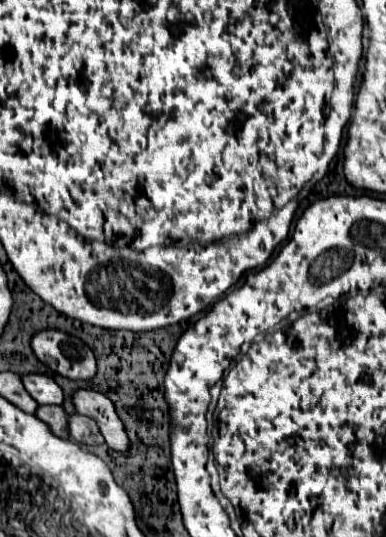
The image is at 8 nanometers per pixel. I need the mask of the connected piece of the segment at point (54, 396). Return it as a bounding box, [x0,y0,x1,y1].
[22,374,64,404]

